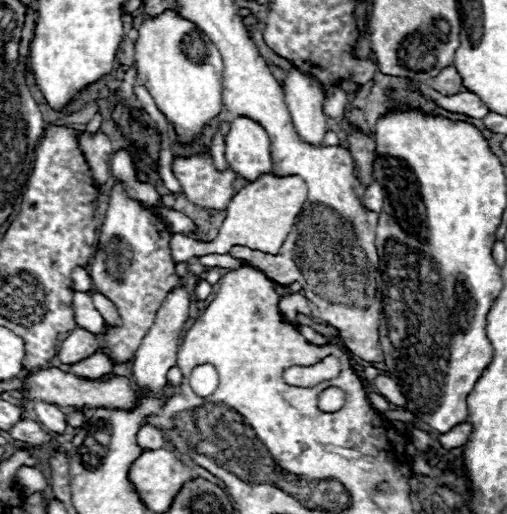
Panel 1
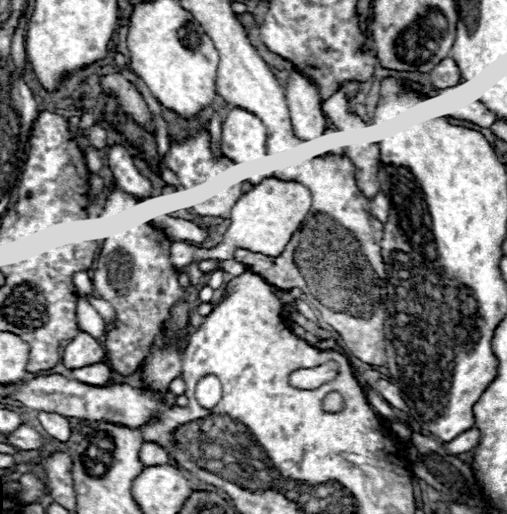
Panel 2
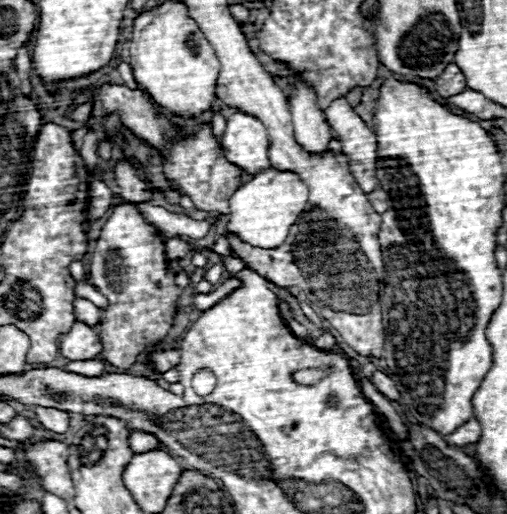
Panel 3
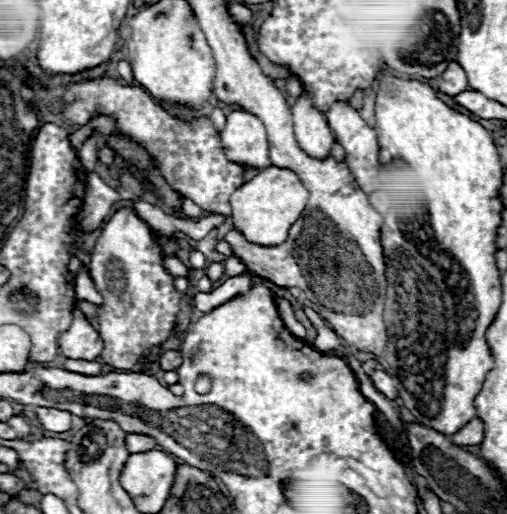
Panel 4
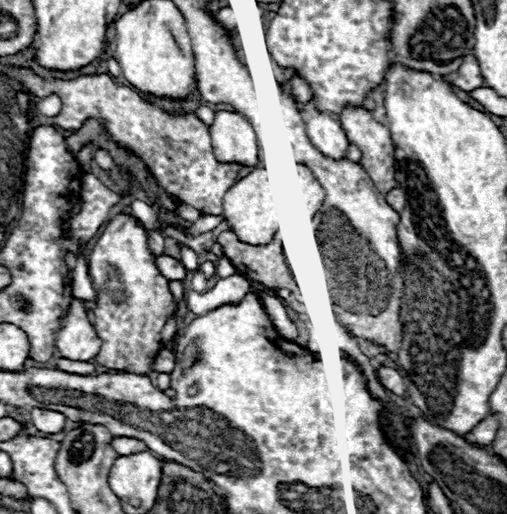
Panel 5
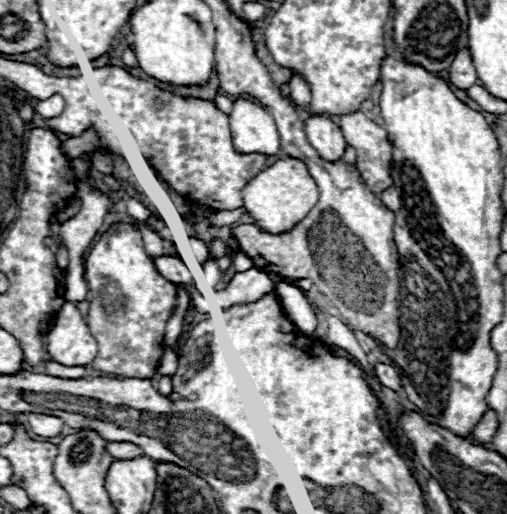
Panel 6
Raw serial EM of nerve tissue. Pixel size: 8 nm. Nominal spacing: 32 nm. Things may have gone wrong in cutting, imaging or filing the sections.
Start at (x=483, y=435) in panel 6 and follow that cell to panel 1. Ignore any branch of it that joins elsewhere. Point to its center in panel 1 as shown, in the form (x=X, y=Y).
(x=457, y=437)

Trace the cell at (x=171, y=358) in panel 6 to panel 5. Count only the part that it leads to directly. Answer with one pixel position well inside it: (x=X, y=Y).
(x=165, y=361)

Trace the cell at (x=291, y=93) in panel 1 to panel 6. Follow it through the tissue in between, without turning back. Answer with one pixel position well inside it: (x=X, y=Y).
(x=329, y=140)

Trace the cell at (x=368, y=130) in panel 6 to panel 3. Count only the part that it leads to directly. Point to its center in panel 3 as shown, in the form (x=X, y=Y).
(x=359, y=142)

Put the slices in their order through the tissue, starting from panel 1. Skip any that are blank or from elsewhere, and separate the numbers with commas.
1, 2, 3, 4, 5, 6

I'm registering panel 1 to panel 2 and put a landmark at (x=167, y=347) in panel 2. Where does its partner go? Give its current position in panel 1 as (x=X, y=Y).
(x=163, y=339)

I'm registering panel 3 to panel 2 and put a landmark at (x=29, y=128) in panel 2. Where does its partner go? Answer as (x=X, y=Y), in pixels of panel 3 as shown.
(x=34, y=140)

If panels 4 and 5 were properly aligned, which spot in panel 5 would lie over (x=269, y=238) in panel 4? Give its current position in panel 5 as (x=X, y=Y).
(x=257, y=240)

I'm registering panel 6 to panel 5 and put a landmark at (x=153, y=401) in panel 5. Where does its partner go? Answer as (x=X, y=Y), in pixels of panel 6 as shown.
(x=154, y=404)

